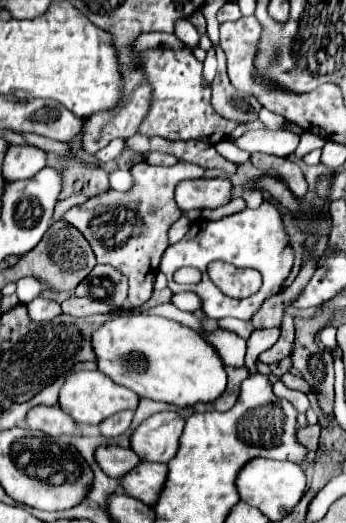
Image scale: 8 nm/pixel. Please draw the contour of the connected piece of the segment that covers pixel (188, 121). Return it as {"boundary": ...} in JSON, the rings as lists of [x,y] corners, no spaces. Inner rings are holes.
{"boundary":[[[190,48],[170,50],[142,50],[136,54],[142,64],[142,72],[152,86],[152,104],[144,116],[138,134],[160,136],[168,140],[202,140],[208,144],[218,144],[230,136],[236,128],[234,122],[220,118],[210,104],[210,88],[202,84],[202,62],[198,62]]]}

